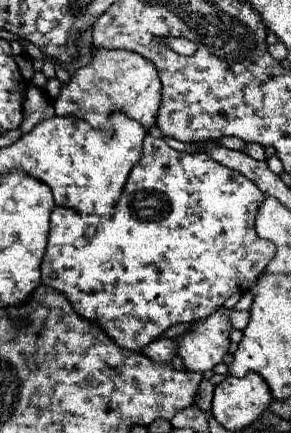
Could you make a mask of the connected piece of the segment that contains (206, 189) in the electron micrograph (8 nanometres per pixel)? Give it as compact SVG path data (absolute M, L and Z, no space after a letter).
M146 136L144 138L144 152L140 162L132 168L128 182L122 190L120 200L114 204L112 214L106 222L100 222L96 226L86 226L86 214L80 214L76 210L64 208L64 206L56 206L52 210L52 222L50 222L50 238L48 238L48 248L42 260L42 284L52 286L56 290L60 290L70 304L74 306L74 310L88 318L88 320L96 320L104 332L122 348L126 350L140 350L146 344L150 344L154 338L158 338L166 328L174 326L174 324L182 324L182 322L194 322L198 318L206 318L210 312L214 312L216 306L222 306L226 298L230 298L236 292L246 292L246 288L252 286L252 282L258 278L260 272L264 272L266 264L272 260L274 256L274 244L266 242L264 238L260 240L254 228L254 218L256 212L260 208L260 204L264 202L264 194L258 190L258 186L254 186L244 174L238 174L218 162L214 162L208 154L204 152L196 152L196 154L188 154L188 152L178 152L174 148L170 148L162 138L154 138L154 136Z

